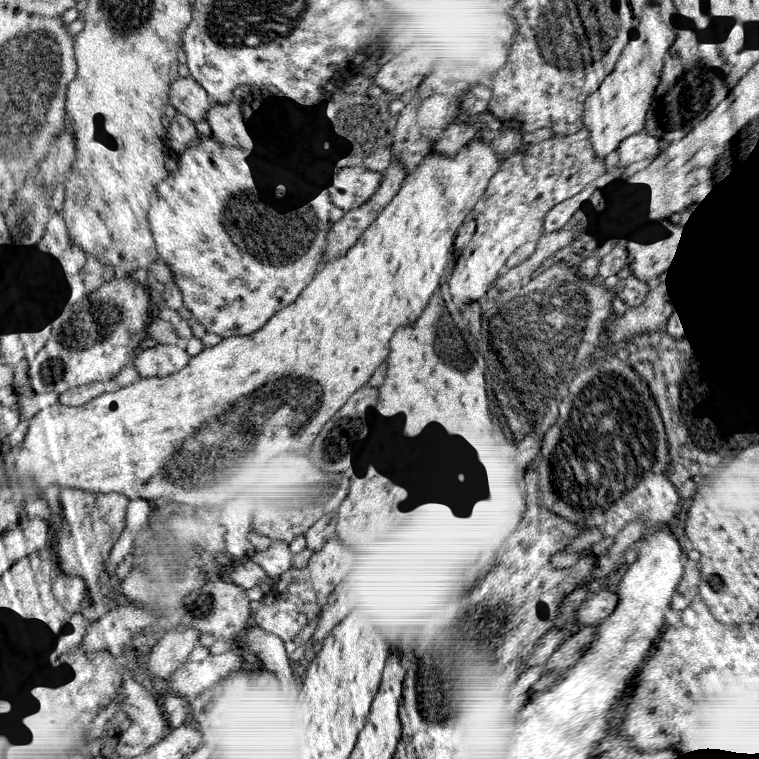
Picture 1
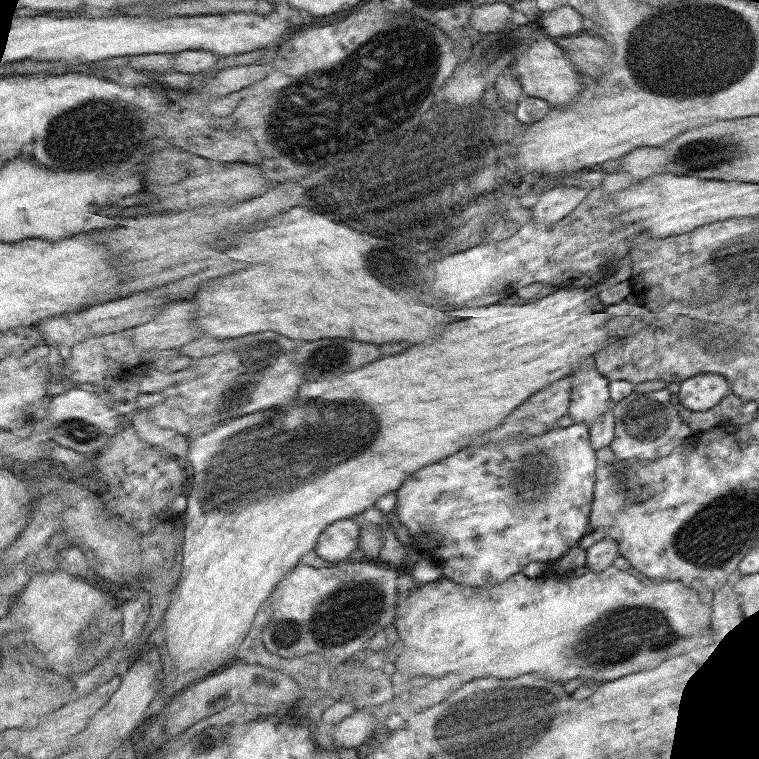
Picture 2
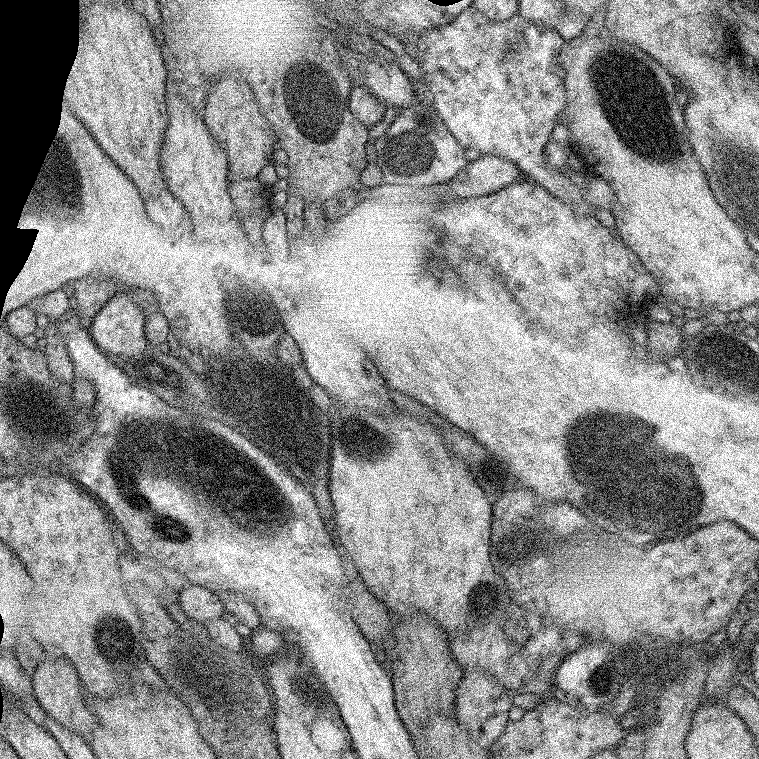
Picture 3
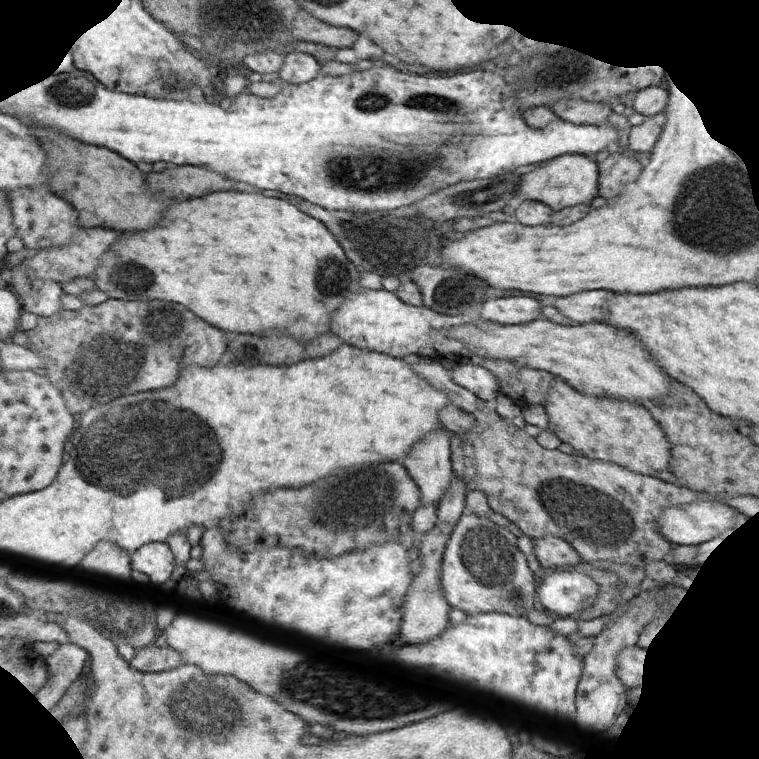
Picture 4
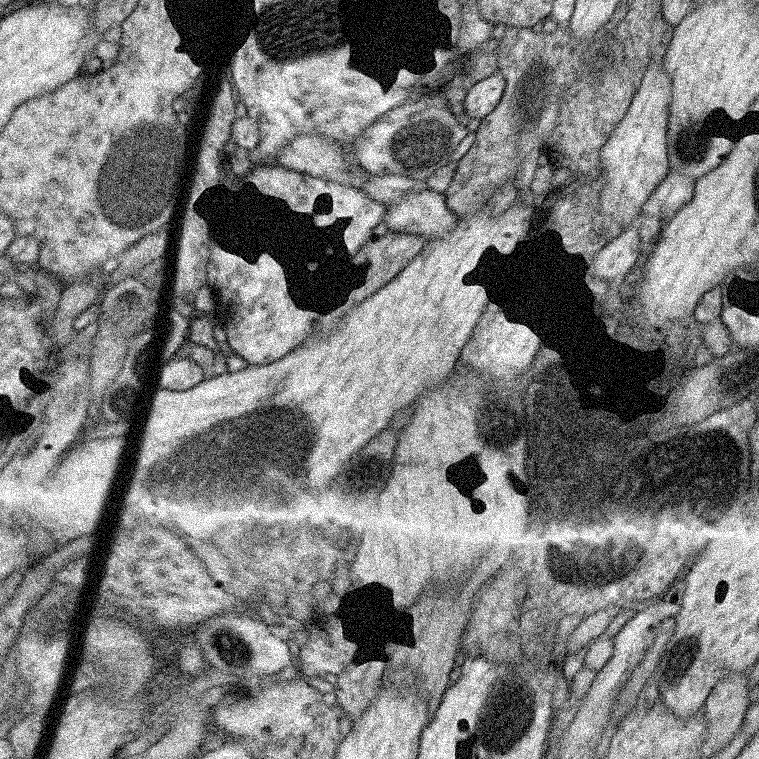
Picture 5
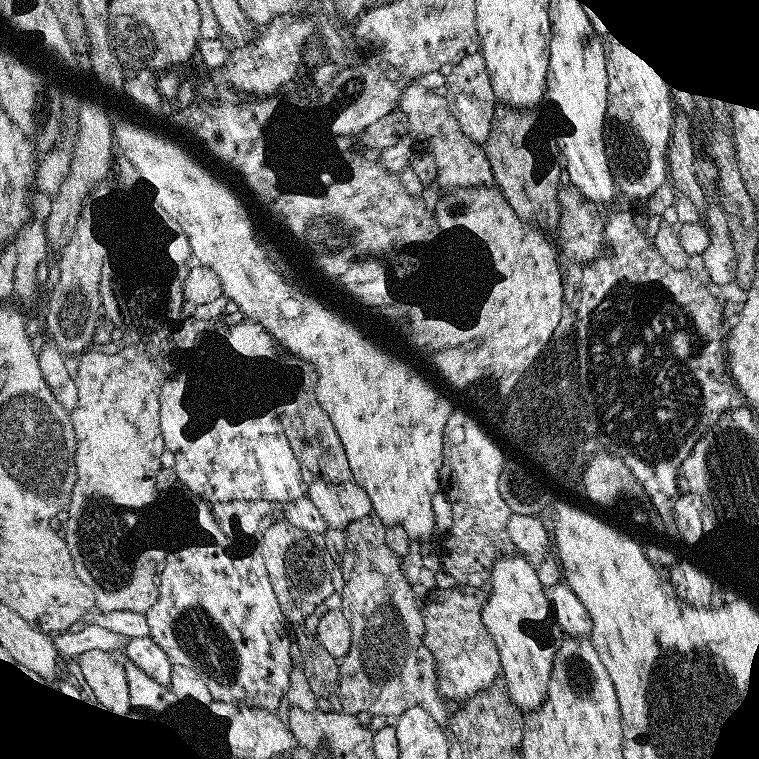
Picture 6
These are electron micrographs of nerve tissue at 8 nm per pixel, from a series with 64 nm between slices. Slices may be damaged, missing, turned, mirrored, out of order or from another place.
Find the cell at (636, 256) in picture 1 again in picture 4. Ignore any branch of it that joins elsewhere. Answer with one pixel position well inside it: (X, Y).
(564, 179)

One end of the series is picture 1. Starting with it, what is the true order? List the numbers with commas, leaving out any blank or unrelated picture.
1, 2, 5, 6, 3, 4

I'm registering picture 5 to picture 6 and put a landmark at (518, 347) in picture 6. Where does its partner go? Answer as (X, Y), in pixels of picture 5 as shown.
(502, 485)

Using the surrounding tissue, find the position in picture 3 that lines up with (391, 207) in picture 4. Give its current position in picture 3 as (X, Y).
(245, 438)

